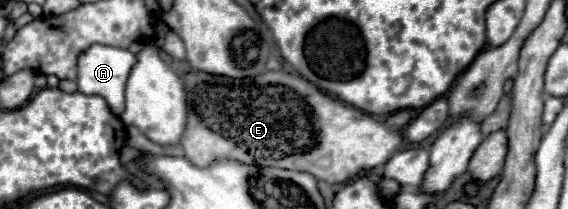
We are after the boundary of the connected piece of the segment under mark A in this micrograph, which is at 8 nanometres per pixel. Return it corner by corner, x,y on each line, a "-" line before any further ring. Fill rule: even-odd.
94,44
90,46
84,54
80,54
78,58
78,90
82,94
96,94
102,96
108,106
112,108
112,112
116,116
120,116
124,112
126,106
126,96
124,96
124,88
126,88
126,80
130,76
130,70
136,64
136,54
132,54
130,50
124,48
114,48
114,46
102,46
102,44

